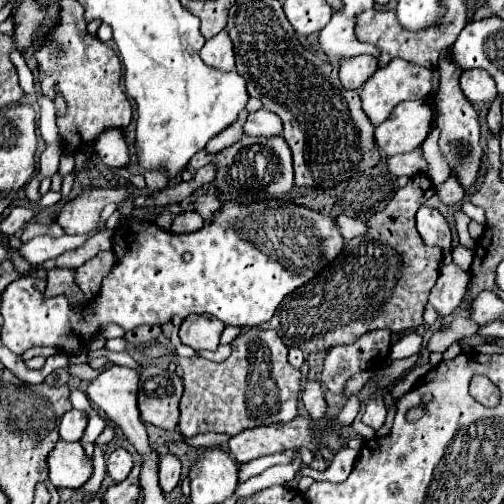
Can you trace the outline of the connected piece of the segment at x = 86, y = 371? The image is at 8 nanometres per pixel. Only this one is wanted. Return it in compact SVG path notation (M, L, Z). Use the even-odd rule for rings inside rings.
M70 363L68 371L70 371L72 377L78 377L78 379L82 379L82 381L92 381L92 379L96 379L98 373L103 371L103 368L94 371L94 369L92 369L90 365L86 365L86 363Z

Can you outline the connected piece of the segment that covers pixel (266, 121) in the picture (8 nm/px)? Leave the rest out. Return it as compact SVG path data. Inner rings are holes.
M266 109L258 113L250 113L244 125L244 133L250 137L276 137L282 135L282 121L278 119L278 115Z

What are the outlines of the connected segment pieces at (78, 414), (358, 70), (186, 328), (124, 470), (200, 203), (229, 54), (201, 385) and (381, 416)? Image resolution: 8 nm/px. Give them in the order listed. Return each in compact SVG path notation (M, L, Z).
M68 411L60 423L60 439L64 441L80 441L86 427L86 415L82 411Z
M358 55L354 59L344 59L340 63L340 81L346 89L360 89L378 69L378 59L374 55Z
M188 315L180 327L180 341L196 351L214 351L224 327L210 315Z
M118 447L110 457L108 457L108 463L106 463L106 467L108 467L108 475L118 483L118 481L124 481L126 477L128 477L128 473L130 473L130 469L132 469L132 455L126 451L126 449L122 449L122 447Z
M198 193L196 201L194 201L194 209L198 211L200 217L204 217L206 221L212 217L214 211L218 211L222 207L222 203L218 201L218 197L214 195L206 195L206 193Z
M220 31L218 35L214 35L212 39L206 41L206 45L200 51L200 57L208 67L214 67L218 71L234 71L236 69L232 43L230 43L230 37L226 31Z
M252 329L244 335L238 335L232 341L232 355L224 363L212 363L202 357L196 357L196 359L178 357L178 363L184 373L182 375L184 395L180 399L178 431L184 437L196 437L196 435L208 433L208 431L238 435L242 429L290 423L298 415L300 371L290 367L286 357L288 357L288 347L282 343L282 339L278 339L278 335L274 335L274 331L262 331L262 329Z
M374 397L368 401L366 405L366 411L362 415L362 421L372 427L374 431L378 431L382 425L384 425L384 419L386 419L386 407L382 403L382 397Z

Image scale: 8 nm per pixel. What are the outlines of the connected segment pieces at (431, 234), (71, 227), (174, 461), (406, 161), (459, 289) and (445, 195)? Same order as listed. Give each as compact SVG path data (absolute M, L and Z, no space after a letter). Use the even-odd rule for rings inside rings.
M422 205L416 213L416 225L418 225L418 233L422 235L426 245L438 245L444 251L452 251L450 227L436 209Z
M84 185L76 199L68 201L58 215L58 223L68 235L82 235L90 231L104 231L106 223L100 219L100 213L109 203L118 204L125 200L133 186L98 188Z
M174 453L160 455L160 487L164 493L172 491L180 479L180 459Z
M416 147L410 153L402 153L402 155L394 155L388 159L388 169L392 175L400 177L414 177L418 173L428 173L428 161L424 157L422 147Z
M454 261L440 269L440 277L430 293L430 303L442 317L452 313L460 305L466 283L468 283L466 271L460 269Z
M450 177L444 185L440 185L436 195L440 197L440 201L444 205L458 205L464 201L464 191L462 191L462 187L458 187L458 181L454 177Z

